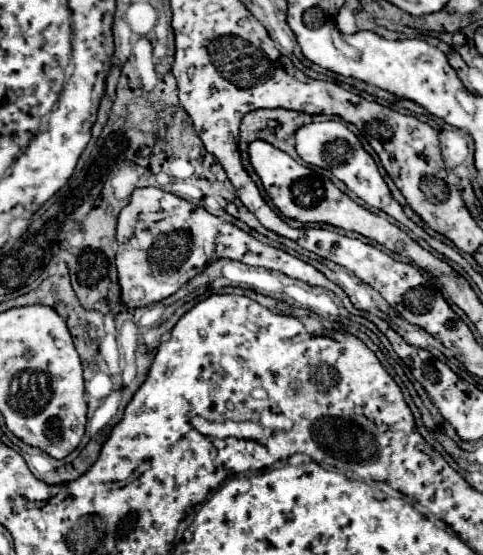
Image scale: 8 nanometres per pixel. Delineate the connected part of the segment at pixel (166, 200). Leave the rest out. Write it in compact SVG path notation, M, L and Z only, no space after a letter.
M137 188L131 196L131 202L119 214L115 264L117 264L119 286L121 286L121 300L127 308L143 308L161 302L163 298L175 294L189 278L197 276L211 262L221 258L239 260L249 266L263 266L269 270L277 270L289 278L307 282L309 286L323 286L335 292L351 314L359 314L351 306L345 292L337 284L327 280L311 264L283 250L259 242L257 238L239 230L237 226L209 214L205 208L195 206L161 188Z

